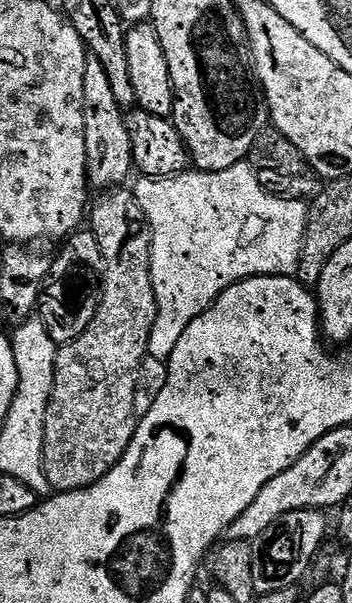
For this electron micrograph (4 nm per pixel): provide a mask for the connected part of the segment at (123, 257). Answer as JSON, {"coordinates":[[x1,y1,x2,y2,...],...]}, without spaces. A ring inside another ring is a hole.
{"coordinates":[[110,189,91,207,91,230,99,241,105,269,101,273,99,309,87,329,75,341,58,346,55,357,55,381,47,405,43,433,43,467,54,492,78,491,95,485,127,453,131,437,137,431,137,397,141,382,141,362,149,354,149,338,157,316,155,289,151,281,153,230,149,218,137,204,132,190]]}

